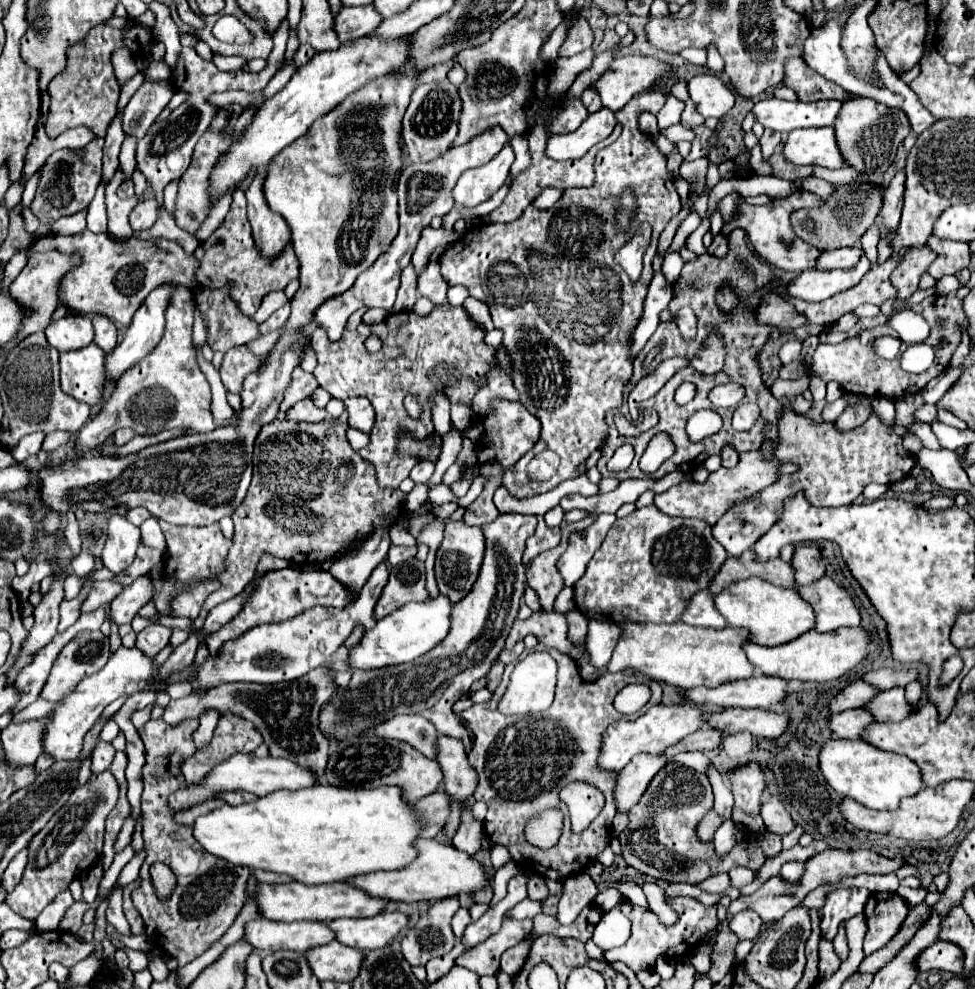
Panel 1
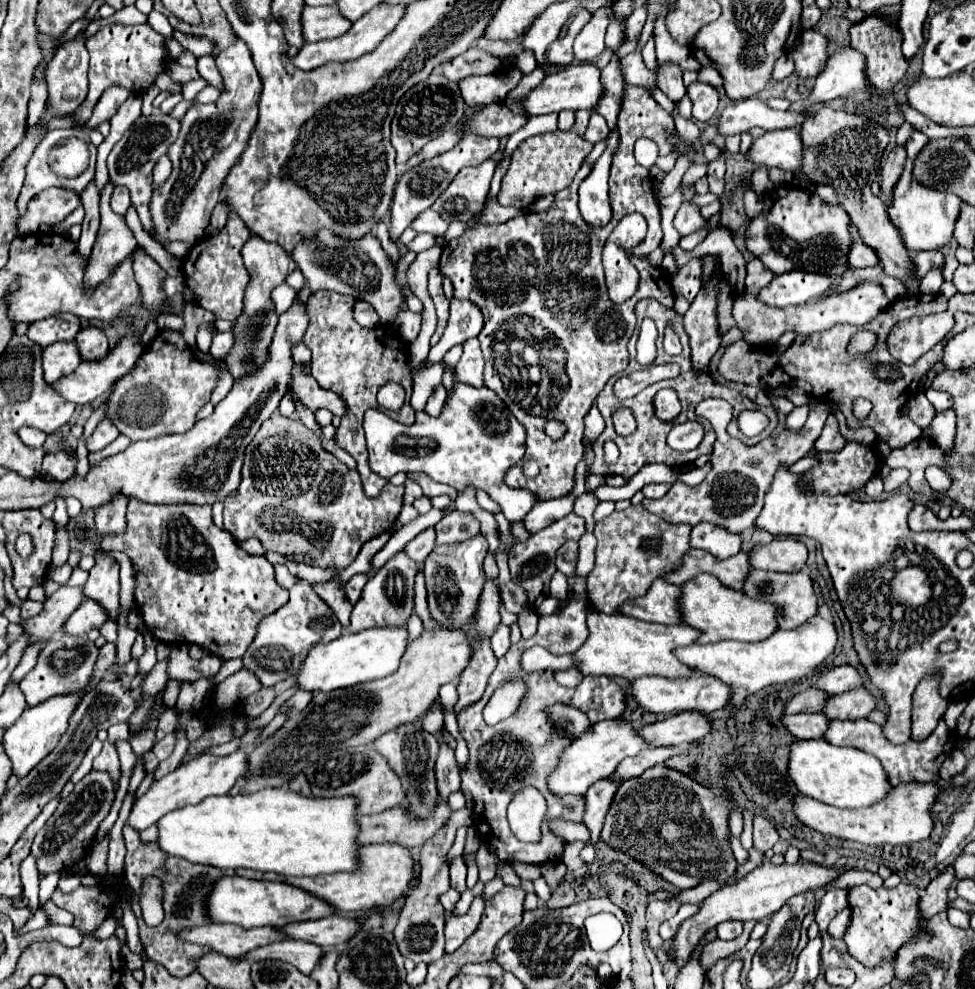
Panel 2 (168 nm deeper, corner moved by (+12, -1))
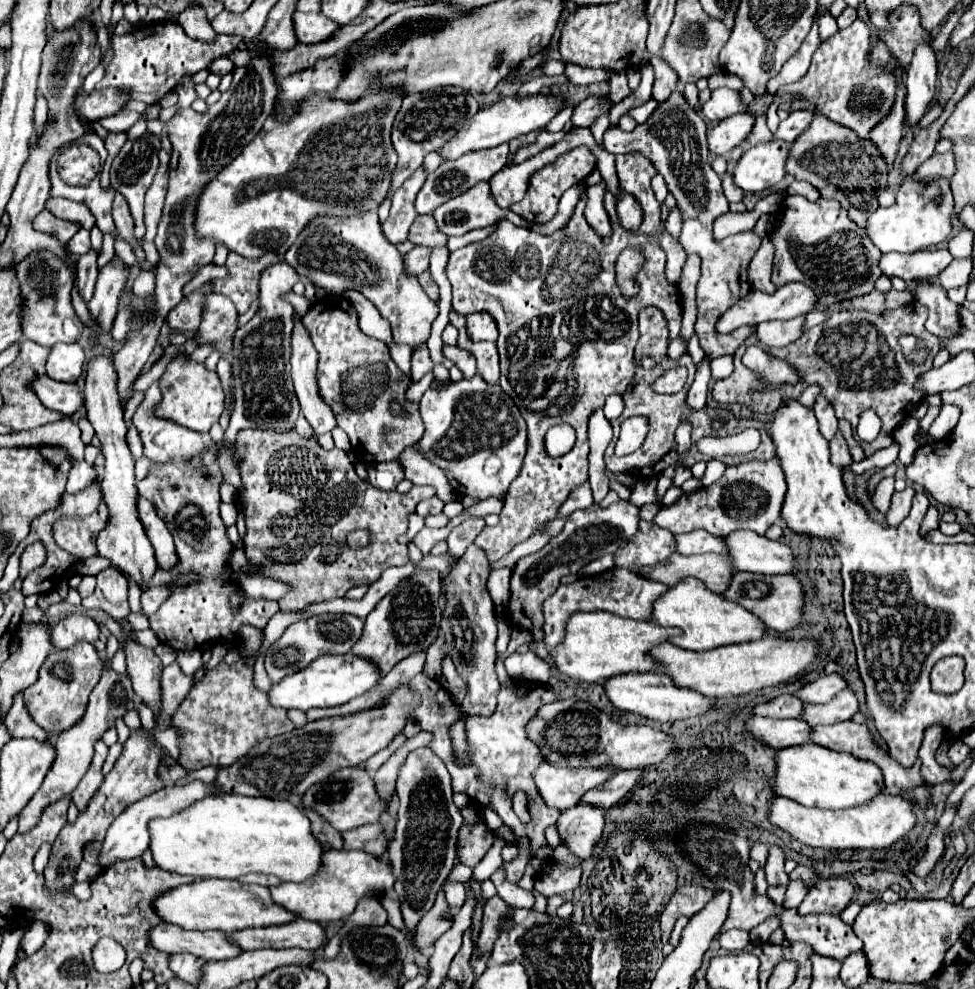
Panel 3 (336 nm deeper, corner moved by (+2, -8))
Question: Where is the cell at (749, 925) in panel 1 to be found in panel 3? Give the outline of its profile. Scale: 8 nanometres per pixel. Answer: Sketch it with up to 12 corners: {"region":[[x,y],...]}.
{"region":[[720,932],[720,946],[740,952],[748,946],[748,932]]}

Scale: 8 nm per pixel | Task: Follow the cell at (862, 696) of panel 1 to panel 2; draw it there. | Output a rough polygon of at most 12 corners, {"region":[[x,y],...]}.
{"region":[[814,687],[786,701],[784,713],[822,711],[826,693]]}

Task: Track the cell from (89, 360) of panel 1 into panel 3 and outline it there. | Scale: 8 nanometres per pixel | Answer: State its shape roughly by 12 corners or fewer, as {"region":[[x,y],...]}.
{"region":[[80,344],[52,346],[46,372],[60,382],[82,376]]}

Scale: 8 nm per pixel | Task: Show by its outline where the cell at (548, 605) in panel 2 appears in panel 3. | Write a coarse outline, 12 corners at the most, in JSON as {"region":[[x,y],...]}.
{"region":[[608,570],[560,586],[544,602],[544,644],[568,616],[604,610],[652,622],[668,586]]}

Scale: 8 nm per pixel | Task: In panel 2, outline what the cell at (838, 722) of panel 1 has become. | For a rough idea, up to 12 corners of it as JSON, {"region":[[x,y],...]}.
{"region":[[820,713],[782,715],[796,739],[820,739],[828,719]]}

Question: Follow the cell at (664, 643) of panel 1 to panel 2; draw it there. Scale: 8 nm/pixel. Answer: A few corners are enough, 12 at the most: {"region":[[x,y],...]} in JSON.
{"region":[[588,609],[582,675],[688,677],[700,631]]}

